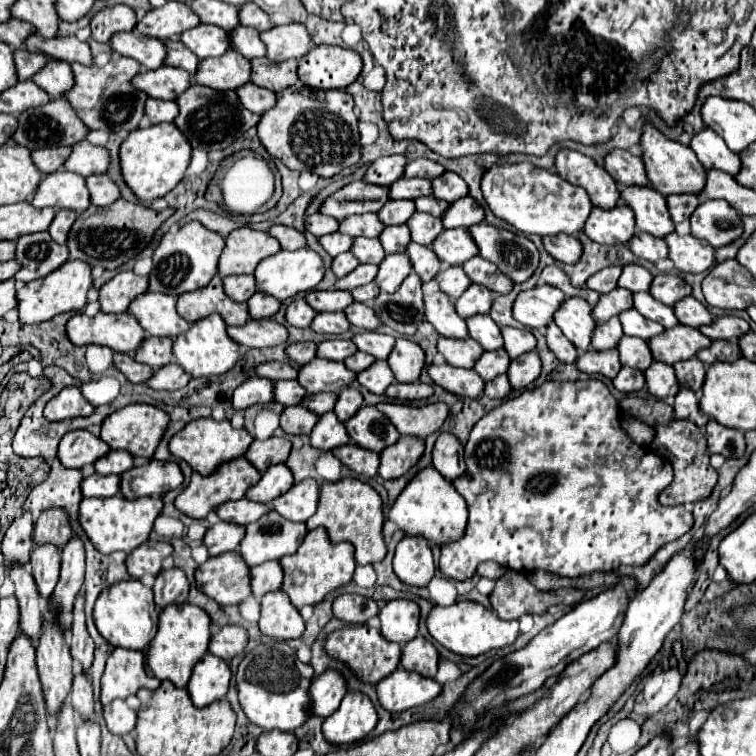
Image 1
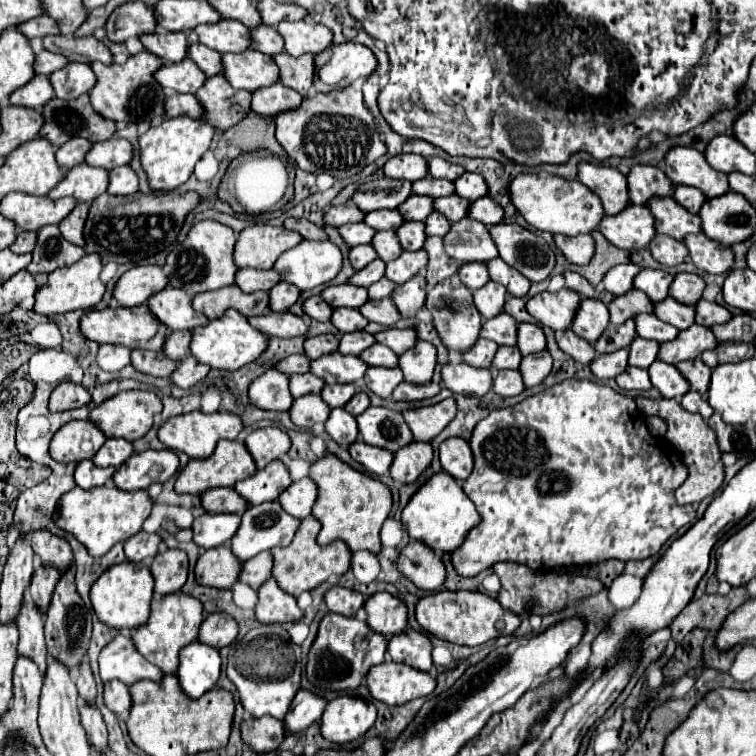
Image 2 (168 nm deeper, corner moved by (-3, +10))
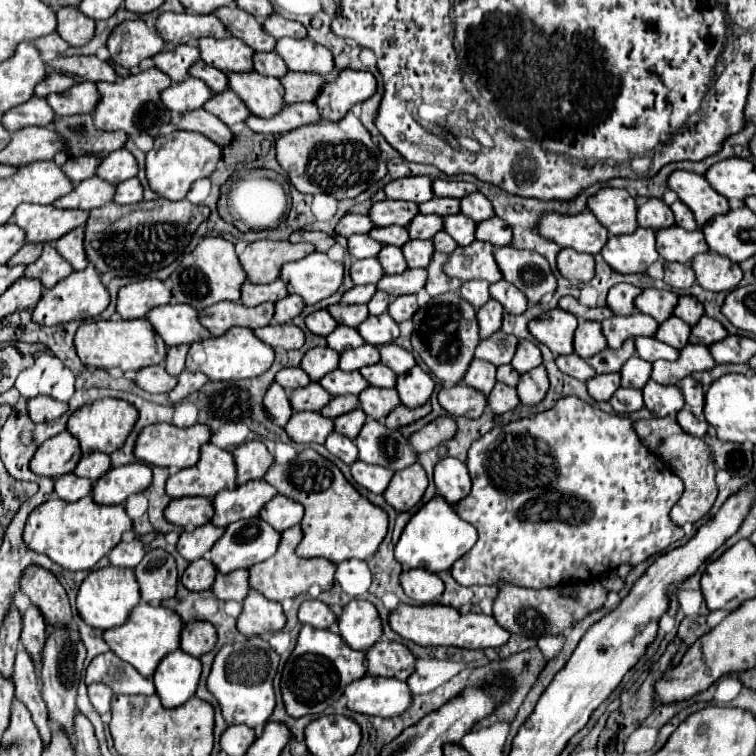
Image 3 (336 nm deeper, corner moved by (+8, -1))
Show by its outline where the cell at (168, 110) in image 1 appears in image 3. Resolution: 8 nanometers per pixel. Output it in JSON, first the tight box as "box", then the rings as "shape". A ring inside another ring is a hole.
{"box":[179,110,233,146],"shape":[[[193,110],[189,114],[183,114],[181,122],[179,122],[181,130],[191,130],[191,132],[199,132],[203,136],[207,136],[209,140],[213,140],[219,146],[227,146],[233,142],[233,132],[213,114],[205,112],[205,110]]]}

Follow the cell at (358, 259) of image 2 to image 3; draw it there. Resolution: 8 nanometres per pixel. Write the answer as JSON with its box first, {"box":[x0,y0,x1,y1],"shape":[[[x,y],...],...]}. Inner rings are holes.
{"box":[351,258,385,284],"shape":[[[375,258],[355,260],[351,266],[351,278],[355,284],[377,284],[381,276],[385,276],[385,270],[381,270],[381,264]]]}

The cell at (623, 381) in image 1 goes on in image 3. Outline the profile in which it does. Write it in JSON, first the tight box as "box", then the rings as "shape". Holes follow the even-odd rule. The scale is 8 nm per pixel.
{"box":[609,388,643,414],"shape":[[[619,388],[609,402],[617,414],[631,414],[631,412],[637,412],[643,408],[643,394],[641,394],[641,390]]]}

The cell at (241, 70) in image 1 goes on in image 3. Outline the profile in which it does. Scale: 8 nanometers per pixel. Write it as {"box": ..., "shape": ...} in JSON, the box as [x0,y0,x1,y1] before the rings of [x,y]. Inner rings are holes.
{"box":[229,72,285,118],"shape":[[[231,72],[229,76],[229,88],[249,106],[249,110],[259,118],[273,118],[281,108],[285,108],[283,102],[283,86],[277,78],[261,76],[257,72]]]}

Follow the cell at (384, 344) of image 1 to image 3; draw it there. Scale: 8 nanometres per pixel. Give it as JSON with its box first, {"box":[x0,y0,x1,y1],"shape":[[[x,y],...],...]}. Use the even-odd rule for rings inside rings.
{"box":[379,344,415,374],"shape":[[[387,344],[387,346],[381,346],[379,352],[381,352],[381,362],[389,366],[395,374],[405,374],[415,366],[413,354],[401,346]]]}

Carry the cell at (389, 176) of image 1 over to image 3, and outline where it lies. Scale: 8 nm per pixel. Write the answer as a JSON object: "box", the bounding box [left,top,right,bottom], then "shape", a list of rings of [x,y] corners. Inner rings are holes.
{"box":[385,176,433,204],"shape":[[[411,176],[393,180],[385,186],[385,194],[391,200],[411,200],[415,204],[421,204],[425,200],[433,198],[433,186],[431,178],[427,176]]]}

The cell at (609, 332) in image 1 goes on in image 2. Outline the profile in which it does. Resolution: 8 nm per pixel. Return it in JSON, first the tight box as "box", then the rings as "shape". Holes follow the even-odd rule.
{"box":[594,321,636,355],"shape":[[[626,321],[626,325],[608,325],[606,333],[594,345],[596,355],[612,353],[612,351],[618,351],[622,347],[628,347],[634,337],[636,337],[634,321]]]}

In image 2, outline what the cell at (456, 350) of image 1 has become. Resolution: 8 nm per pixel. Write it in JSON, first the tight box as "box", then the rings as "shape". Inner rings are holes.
{"box":[462,337,498,367],"shape":[[[480,337],[472,349],[466,349],[462,353],[462,361],[472,367],[490,367],[496,349],[498,349],[498,345],[494,341]]]}

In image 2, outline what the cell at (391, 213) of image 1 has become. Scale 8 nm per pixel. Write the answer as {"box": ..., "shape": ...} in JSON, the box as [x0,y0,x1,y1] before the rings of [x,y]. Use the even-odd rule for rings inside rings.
{"box":[400,195,432,221],"shape":[[[412,195],[408,197],[408,201],[404,201],[404,205],[400,205],[400,215],[406,221],[426,221],[426,217],[432,213],[432,197],[420,197],[420,195]]]}

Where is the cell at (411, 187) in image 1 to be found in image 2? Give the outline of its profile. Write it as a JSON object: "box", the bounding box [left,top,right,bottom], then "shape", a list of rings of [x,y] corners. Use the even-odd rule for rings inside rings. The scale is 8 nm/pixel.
{"box":[412,177,454,197],"shape":[[[424,177],[424,179],[412,183],[412,193],[428,195],[428,197],[444,197],[444,195],[452,195],[454,193],[454,183],[448,181],[448,179]]]}

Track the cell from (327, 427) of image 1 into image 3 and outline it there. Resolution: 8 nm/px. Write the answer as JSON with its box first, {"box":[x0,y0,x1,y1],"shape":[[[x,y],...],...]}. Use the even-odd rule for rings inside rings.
{"box":[325,432,357,464],"shape":[[[331,432],[329,434],[329,438],[327,438],[327,442],[325,442],[325,448],[331,452],[331,454],[335,454],[335,456],[339,456],[345,464],[353,464],[353,462],[357,462],[357,446],[355,446],[355,442],[351,442],[347,436],[341,436],[341,434],[337,434],[337,432]]]}

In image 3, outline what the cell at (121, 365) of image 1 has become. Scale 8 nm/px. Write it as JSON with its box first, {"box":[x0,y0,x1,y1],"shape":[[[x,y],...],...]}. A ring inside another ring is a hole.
{"box":[135,364,177,394],"shape":[[[159,364],[159,366],[149,366],[149,368],[139,370],[137,378],[135,378],[135,384],[139,388],[143,388],[145,392],[165,394],[165,392],[171,392],[177,386],[177,378],[169,376],[165,372],[163,364]]]}

